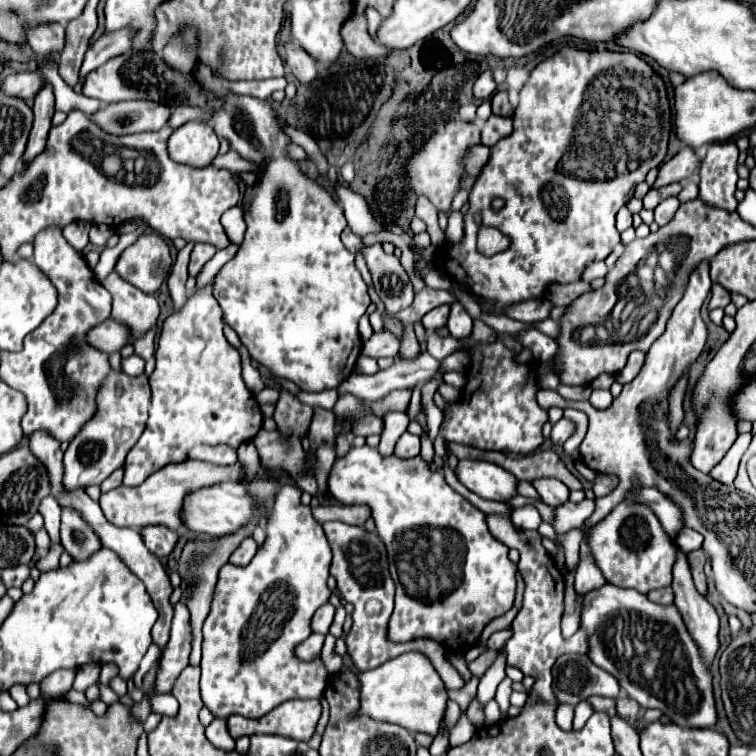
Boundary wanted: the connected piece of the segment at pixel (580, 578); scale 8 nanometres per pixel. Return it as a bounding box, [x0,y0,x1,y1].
[574,540,606,594]

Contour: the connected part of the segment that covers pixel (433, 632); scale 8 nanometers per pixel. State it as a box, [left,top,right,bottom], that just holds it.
[328,446,516,654]

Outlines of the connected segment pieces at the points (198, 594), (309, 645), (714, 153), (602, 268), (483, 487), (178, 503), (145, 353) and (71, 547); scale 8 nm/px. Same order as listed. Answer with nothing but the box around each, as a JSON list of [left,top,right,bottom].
[[178,522,254,664],[296,634,324,660],[699,142,738,210],[582,262,608,282],[456,460,518,504],[100,460,246,530],[132,330,154,376],[60,508,102,560]]

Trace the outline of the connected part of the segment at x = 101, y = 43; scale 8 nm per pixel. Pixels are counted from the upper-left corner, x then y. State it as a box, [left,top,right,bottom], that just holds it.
[74,26,134,92]

